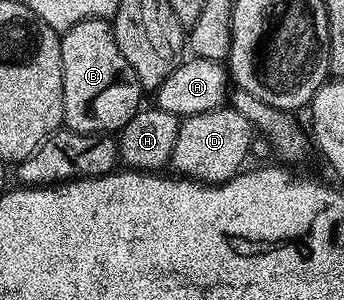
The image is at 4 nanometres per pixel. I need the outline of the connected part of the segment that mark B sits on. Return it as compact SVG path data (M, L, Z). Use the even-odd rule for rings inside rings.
M101 17L81 21L65 30L60 40L62 120L65 128L77 133L117 134L138 114L144 90L128 59L120 55L111 22Z

